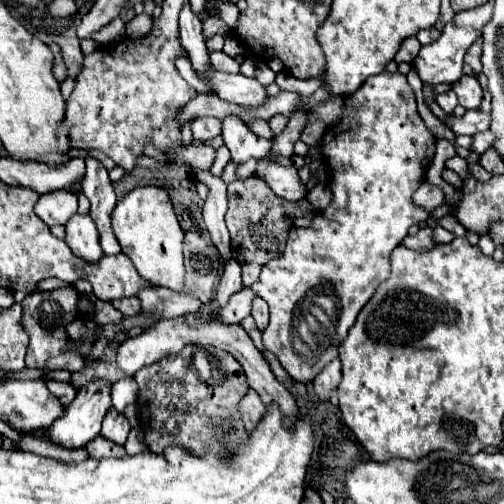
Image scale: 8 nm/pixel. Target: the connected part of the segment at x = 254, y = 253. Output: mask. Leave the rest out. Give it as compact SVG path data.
M249 177L245 181L233 181L227 187L229 195L229 209L225 215L227 229L231 233L231 247L235 261L241 265L243 271L243 285L253 285L267 265L267 261L279 257L285 251L287 233L293 227L293 219L307 217L313 213L309 201L285 201L277 197L269 185L265 185L257 177Z

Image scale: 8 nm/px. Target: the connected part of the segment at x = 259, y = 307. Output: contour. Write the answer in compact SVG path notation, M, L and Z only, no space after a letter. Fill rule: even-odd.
M257 297L257 299L253 301L253 311L251 311L251 315L253 315L255 325L259 327L259 331L263 331L263 329L267 327L267 323L269 323L269 309L267 309L267 303L265 303L261 297Z

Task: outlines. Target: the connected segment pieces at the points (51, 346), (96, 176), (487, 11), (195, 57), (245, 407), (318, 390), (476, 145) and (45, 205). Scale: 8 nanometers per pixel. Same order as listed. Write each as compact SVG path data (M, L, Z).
M75 287L55 289L55 291L35 291L29 293L23 303L23 327L29 335L29 349L27 349L27 367L35 369L67 369L67 371L81 371L85 367L81 353L61 353L67 347L67 333L65 325L77 319L77 291Z
M89 157L85 163L87 163L87 171L85 171L85 179L81 185L83 185L83 193L91 201L89 215L93 217L93 221L97 225L103 253L105 255L117 255L117 253L121 253L121 247L119 247L115 233L111 229L111 213L113 213L117 199L113 193L109 173L93 157Z
M483 5L483 7L475 7L469 11L461 11L453 17L451 23L447 23L443 27L443 33L437 41L423 45L417 59L413 59L413 69L417 71L417 75L421 77L421 81L425 85L439 85L439 83L453 83L463 75L463 55L467 53L467 49L471 47L471 43L481 35L485 23L491 19L493 15L493 5Z
M189 1L183 5L183 9L179 13L179 35L181 35L181 45L185 47L193 67L197 71L205 71L211 63L209 63L205 39L201 35L201 21L193 13Z
M249 389L247 395L241 399L241 415L243 415L243 423L247 427L247 431L253 431L259 421L261 421L261 415L265 415L265 405L261 403L261 397L257 391Z
M335 359L313 379L313 391L315 391L317 399L329 401L331 391L339 385L339 381L341 381L341 361Z
M485 131L485 133L475 133L473 135L473 143L471 143L471 151L473 153L485 153L489 147L491 147L491 143L495 141L495 137L493 137L493 133L489 133L489 131Z
M71 191L43 193L35 205L35 213L49 227L65 225L77 213L77 195Z

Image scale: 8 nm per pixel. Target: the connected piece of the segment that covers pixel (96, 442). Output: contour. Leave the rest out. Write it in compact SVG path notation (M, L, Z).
M97 435L89 445L85 445L85 451L89 453L89 459L103 459L103 457L127 457L127 451L123 445L117 445L101 435Z

